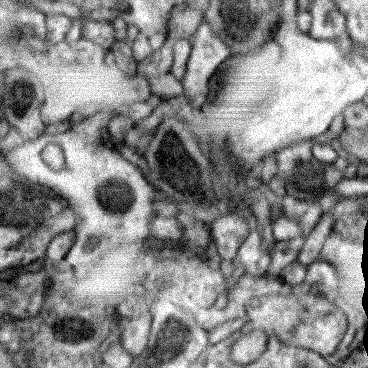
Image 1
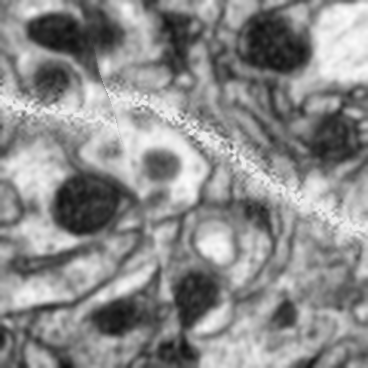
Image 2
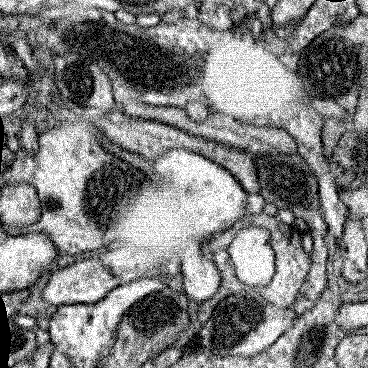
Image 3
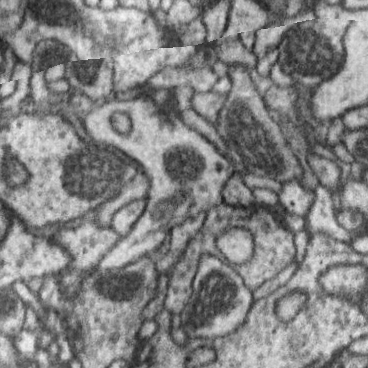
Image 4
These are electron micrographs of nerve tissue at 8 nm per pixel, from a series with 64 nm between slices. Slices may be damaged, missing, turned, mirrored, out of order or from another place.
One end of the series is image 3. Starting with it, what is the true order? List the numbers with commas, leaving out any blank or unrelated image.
3, 2, 4, 1

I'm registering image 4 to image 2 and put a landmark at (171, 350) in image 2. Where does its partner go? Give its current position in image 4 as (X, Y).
(180, 317)

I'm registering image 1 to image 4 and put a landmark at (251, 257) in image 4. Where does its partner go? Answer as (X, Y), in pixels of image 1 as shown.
(182, 289)

